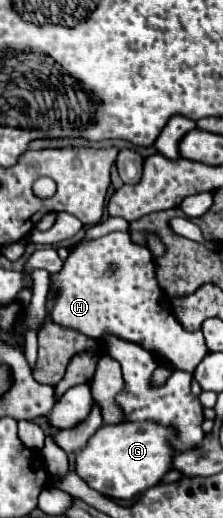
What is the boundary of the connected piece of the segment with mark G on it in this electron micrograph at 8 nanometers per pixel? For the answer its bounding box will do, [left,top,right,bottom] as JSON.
[77,420,177,500]

